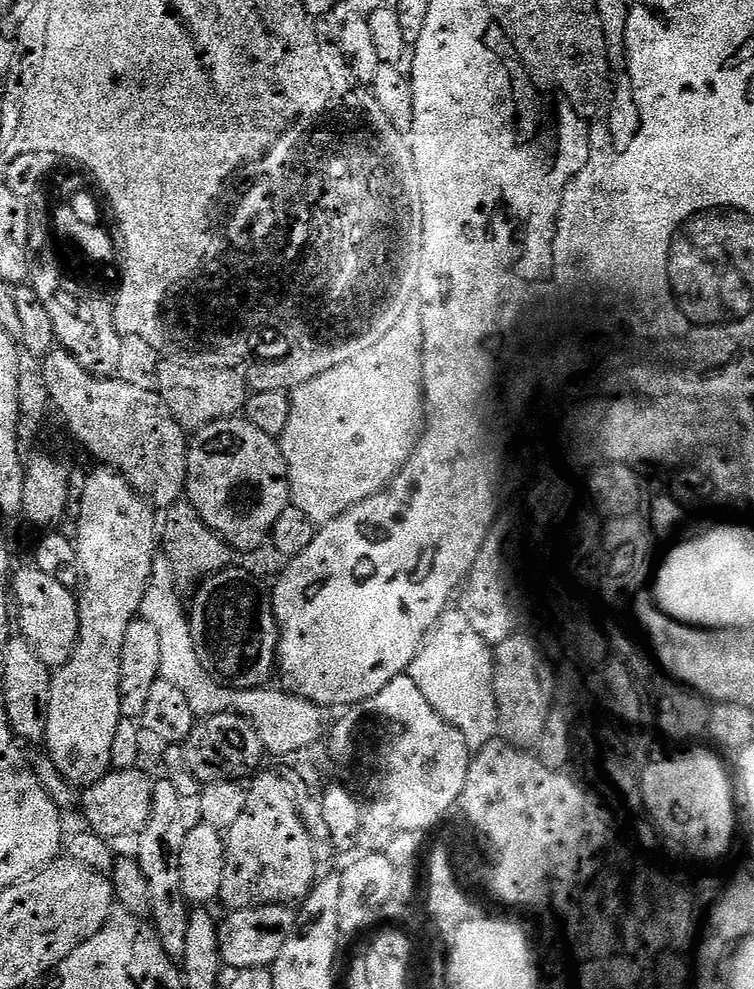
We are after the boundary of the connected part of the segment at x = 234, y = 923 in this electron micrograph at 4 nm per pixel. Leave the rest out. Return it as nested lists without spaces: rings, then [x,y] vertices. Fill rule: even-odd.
[[[291,903],[257,905],[226,915],[224,922],[217,925],[220,963],[225,969],[234,968],[236,972],[271,965],[300,922],[299,909]],[[268,930],[270,935],[266,934]]]

